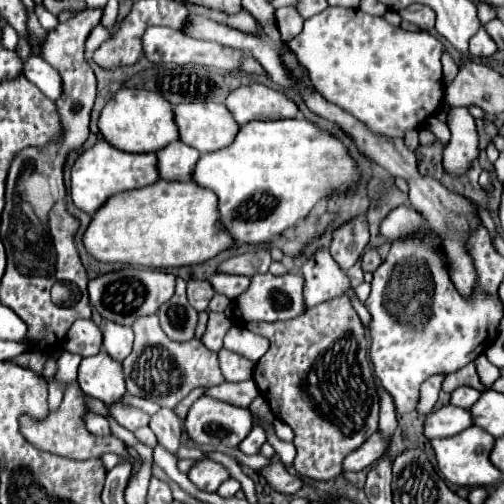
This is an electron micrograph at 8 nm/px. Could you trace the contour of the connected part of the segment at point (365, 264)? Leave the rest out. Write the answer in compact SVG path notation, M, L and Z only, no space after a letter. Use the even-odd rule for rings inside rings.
M369 249L361 257L361 269L363 271L375 271L379 267L379 253L375 249Z

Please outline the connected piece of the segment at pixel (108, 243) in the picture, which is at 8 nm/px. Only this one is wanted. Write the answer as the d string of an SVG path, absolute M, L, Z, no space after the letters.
M159 179L153 185L131 189L125 193L117 193L111 197L95 215L85 231L85 247L99 261L111 263L127 263L131 267L149 267L149 269L169 269L205 263L215 255L227 251L233 245L231 233L219 223L217 213L217 197L213 191L197 185L197 183L181 183L181 181L165 181Z

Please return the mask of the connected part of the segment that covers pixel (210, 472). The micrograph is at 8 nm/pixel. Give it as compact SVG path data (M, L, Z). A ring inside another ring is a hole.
M201 459L197 461L191 471L189 471L189 479L201 489L201 491L215 491L223 481L229 479L229 471L215 461L209 459Z

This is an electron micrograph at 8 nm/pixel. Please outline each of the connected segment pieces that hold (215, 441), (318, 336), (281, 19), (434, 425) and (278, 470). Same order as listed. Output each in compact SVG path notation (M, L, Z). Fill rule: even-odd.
M199 397L187 417L185 417L185 429L189 433L189 437L197 443L197 445L207 445L207 447L239 447L239 443L247 437L247 433L253 427L253 417L251 411L245 407L237 407L231 403L223 403L211 397Z
M339 297L333 301L325 301L321 305L309 307L303 317L295 317L289 321L275 323L259 323L249 321L247 329L263 335L271 341L269 351L257 361L253 381L261 397L269 403L273 415L285 421L295 431L295 469L315 481L327 481L343 473L343 459L359 449L369 435L377 431L379 423L379 393L373 377L373 369L367 359L369 339L367 331L353 309L349 297Z
M279 7L275 17L277 17L277 29L281 33L281 39L291 41L295 35L301 33L304 19L296 10Z
M445 405L439 411L431 413L425 421L425 437L435 439L435 437L449 437L455 433L465 431L467 427L473 425L473 417L469 409L455 407L455 405Z
M277 453L269 459L267 467L259 469L259 475L263 475L267 479L269 487L279 493L295 493L295 491L299 491L303 487L303 481L297 479L297 477L293 477L285 469L285 465L279 461Z

